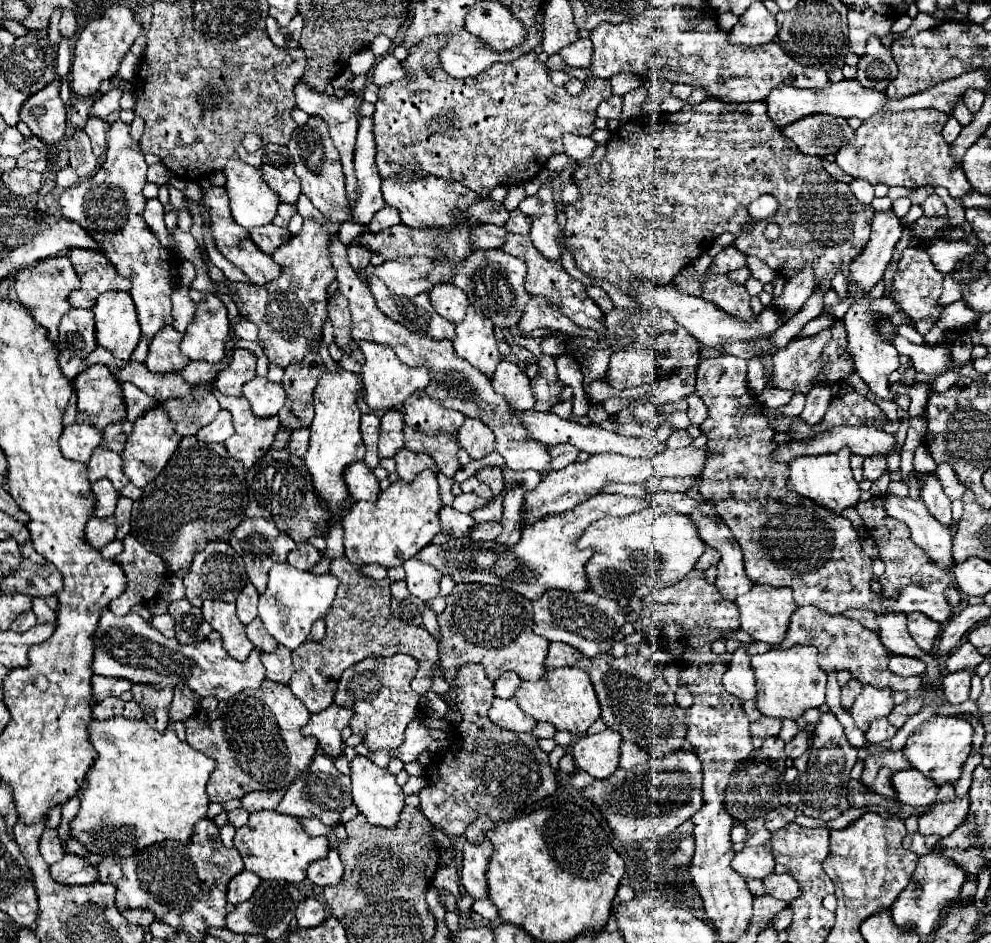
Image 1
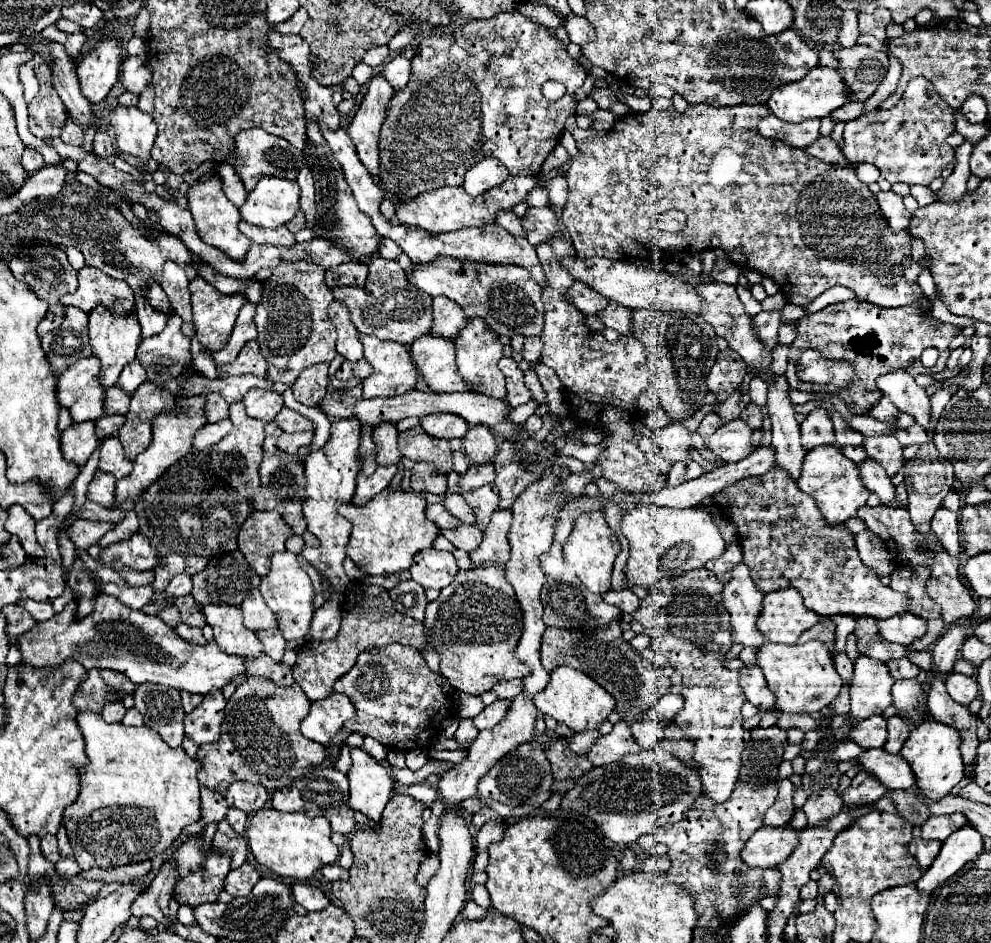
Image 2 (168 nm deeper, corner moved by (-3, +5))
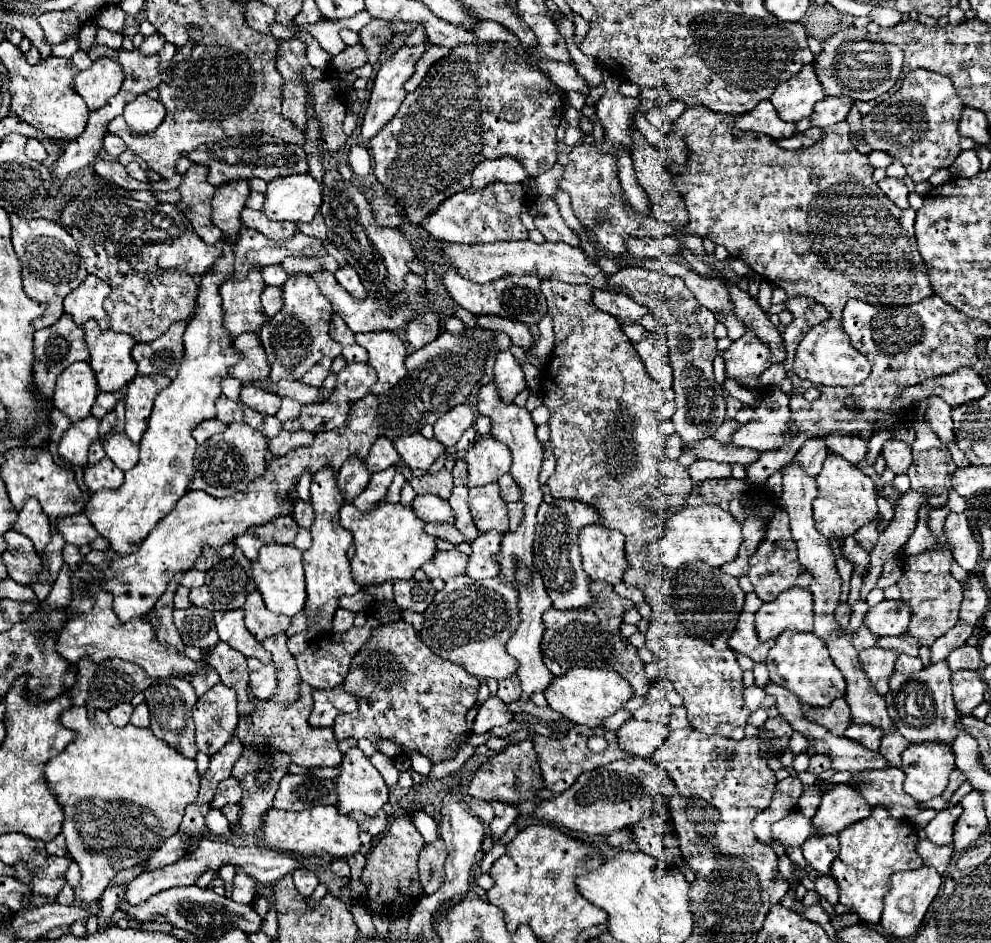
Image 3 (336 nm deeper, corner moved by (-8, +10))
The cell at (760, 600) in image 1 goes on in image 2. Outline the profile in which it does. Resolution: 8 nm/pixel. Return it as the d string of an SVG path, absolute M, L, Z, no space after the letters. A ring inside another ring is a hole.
M783 589L767 593L763 599L763 611L757 619L757 629L771 643L795 643L799 635L821 617L803 605L803 599L795 589Z

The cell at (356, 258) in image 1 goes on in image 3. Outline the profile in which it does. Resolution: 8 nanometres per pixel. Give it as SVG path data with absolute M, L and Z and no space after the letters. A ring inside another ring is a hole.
M350 264L340 266L334 276L336 276L338 284L340 284L344 290L348 290L352 296L356 296L356 298L364 298L364 296L366 296L366 288L364 288L358 272L356 272Z

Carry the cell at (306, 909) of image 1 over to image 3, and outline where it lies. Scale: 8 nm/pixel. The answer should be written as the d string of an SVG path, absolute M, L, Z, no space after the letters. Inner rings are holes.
M296 870L296 872L292 874L292 878L294 878L294 884L296 884L298 892L300 892L304 898L308 898L308 896L316 890L316 886L320 884L318 878L316 878L316 874L312 874L310 870Z

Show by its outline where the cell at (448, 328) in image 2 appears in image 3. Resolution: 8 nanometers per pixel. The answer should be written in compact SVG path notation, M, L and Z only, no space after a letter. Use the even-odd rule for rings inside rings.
M428 312L428 314L422 314L422 316L414 318L412 322L408 322L408 326L406 326L406 342L412 348L418 350L418 348L430 344L432 340L436 340L436 336L440 332L442 332L440 314Z

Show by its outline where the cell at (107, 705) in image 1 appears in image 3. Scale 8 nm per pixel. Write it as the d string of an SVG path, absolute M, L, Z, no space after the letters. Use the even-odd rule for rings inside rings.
M130 702L116 704L114 708L108 710L108 716L110 716L114 726L126 726L130 722L130 714L132 714L132 704Z

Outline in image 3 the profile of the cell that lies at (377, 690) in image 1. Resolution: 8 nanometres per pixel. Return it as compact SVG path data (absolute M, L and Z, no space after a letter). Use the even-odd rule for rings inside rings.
M404 620L376 628L370 642L354 656L344 690L356 696L360 710L348 730L334 730L336 738L388 738L402 748L420 750L434 762L454 756L458 740L470 734L466 712L478 698L480 680L436 656L420 642L412 624Z

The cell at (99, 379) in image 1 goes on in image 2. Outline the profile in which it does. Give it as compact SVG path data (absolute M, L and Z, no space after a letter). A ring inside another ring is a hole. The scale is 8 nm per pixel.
M97 357L79 359L57 381L57 401L69 409L75 423L95 421L103 415L105 389L99 385L99 361Z

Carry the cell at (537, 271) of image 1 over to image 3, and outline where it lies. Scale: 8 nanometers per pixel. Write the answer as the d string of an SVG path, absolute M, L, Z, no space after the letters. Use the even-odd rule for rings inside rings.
M594 290L592 292L592 302L606 314L610 316L620 316L620 318L628 318L630 320L640 320L648 310L640 304L636 304L630 296L620 294L620 292L600 292Z

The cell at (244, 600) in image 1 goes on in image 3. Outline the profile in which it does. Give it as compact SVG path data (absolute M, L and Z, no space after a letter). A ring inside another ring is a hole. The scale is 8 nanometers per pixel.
M258 590L250 592L246 602L244 602L244 612L246 612L246 628L254 634L254 638L258 642L262 642L264 638L268 636L274 636L278 632L284 632L288 626L290 626L290 620L288 616L280 616L280 614L274 614L266 608L264 600L262 600L262 594Z

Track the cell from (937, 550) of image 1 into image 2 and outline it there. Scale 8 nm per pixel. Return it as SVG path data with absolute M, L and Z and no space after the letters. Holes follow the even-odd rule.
M865 459L861 465L857 465L857 469L859 469L859 477L863 477L863 485L869 491L877 493L881 497L883 505L889 505L893 501L895 489L893 489L891 479L887 477L885 469L879 467L879 463L875 463L871 459Z

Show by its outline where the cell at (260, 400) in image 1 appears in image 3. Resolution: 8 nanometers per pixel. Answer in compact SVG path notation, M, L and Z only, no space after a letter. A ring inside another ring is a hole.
M242 386L240 398L246 406L250 406L252 410L260 412L260 414L268 414L274 416L280 410L280 398L274 394L268 394L256 386Z

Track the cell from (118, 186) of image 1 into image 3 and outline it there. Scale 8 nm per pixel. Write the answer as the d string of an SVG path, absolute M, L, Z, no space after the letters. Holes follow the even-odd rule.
M140 94L124 108L124 120L136 134L148 134L156 130L162 124L164 114L166 114L164 106L158 100L148 98L146 94Z

